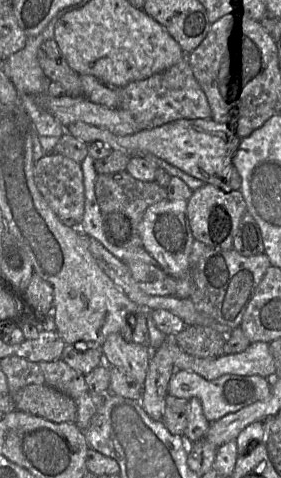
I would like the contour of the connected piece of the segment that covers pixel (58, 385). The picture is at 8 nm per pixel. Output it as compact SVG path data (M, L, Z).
M61 358L39 362L45 383L61 393L76 399L88 391L84 375L68 366Z

